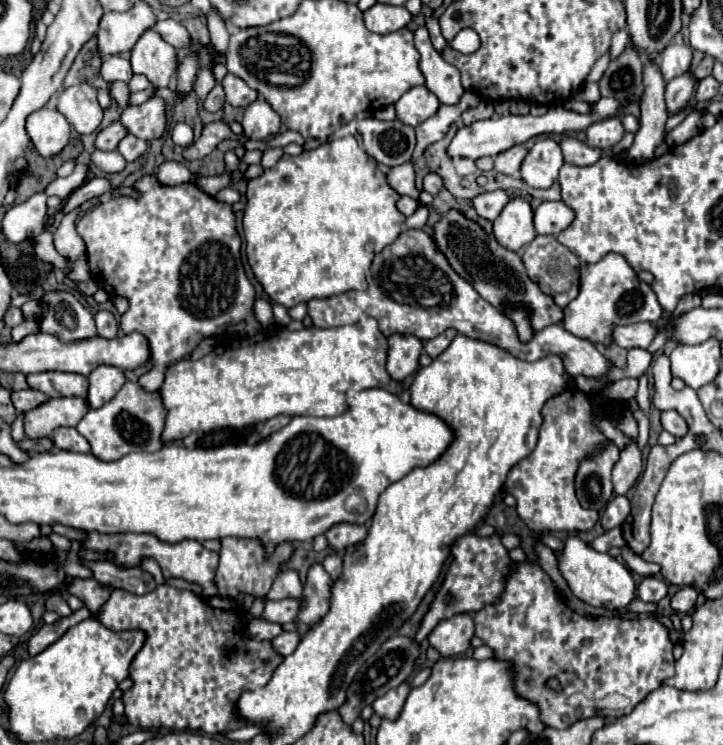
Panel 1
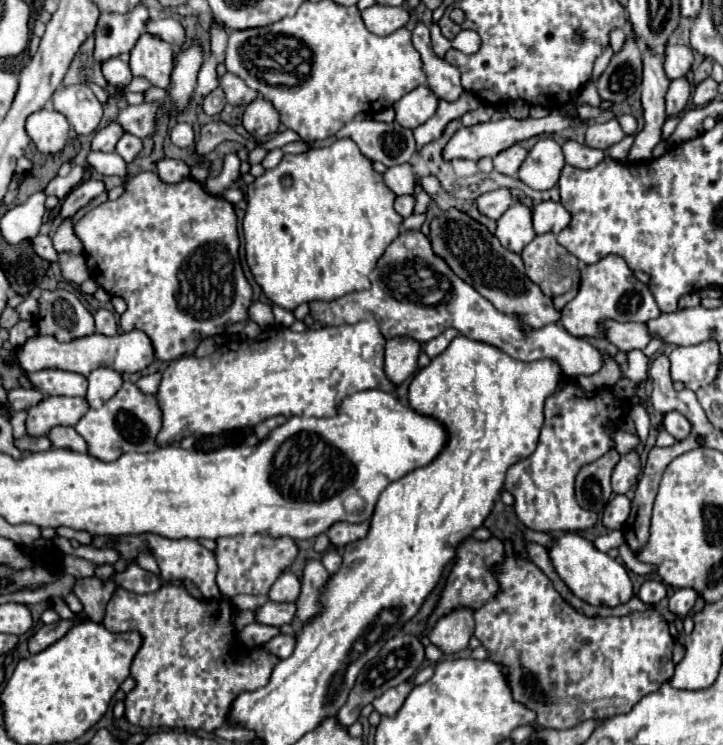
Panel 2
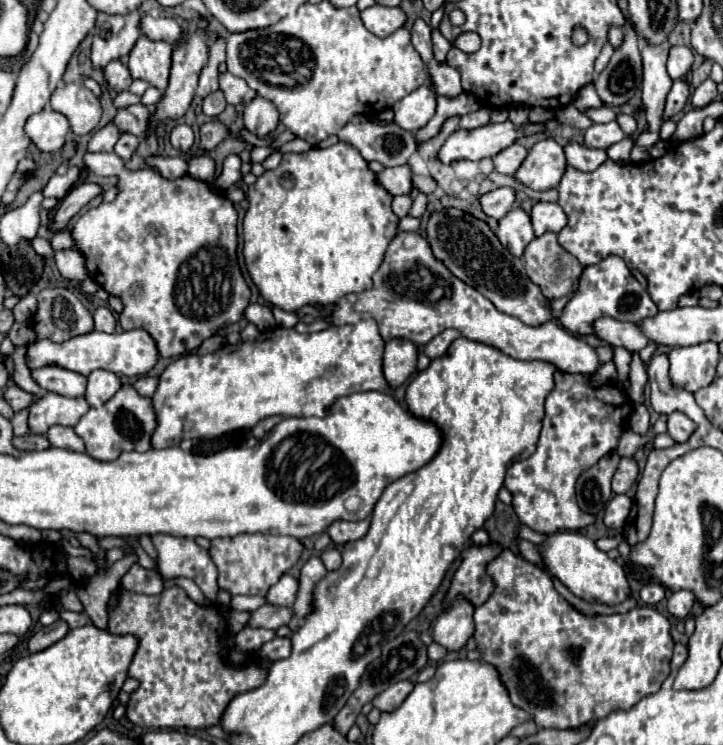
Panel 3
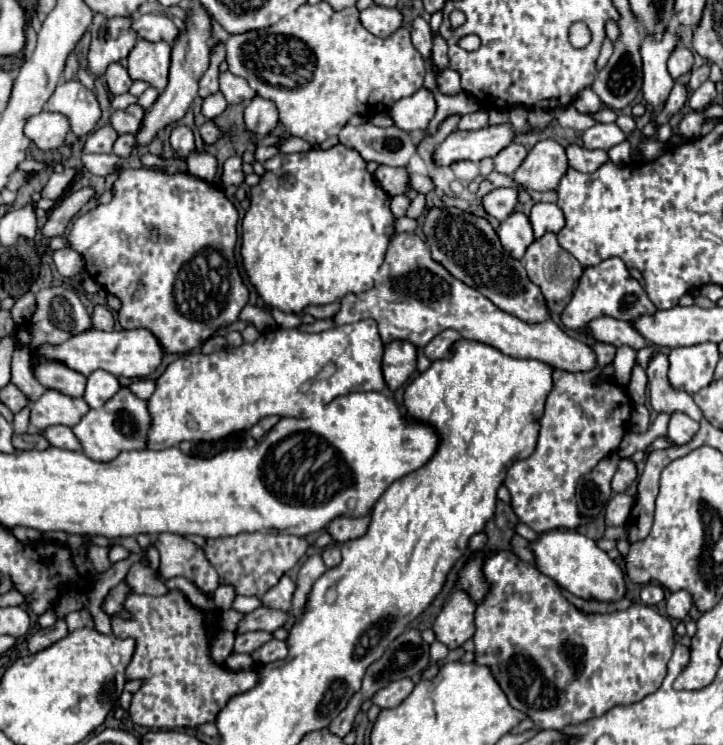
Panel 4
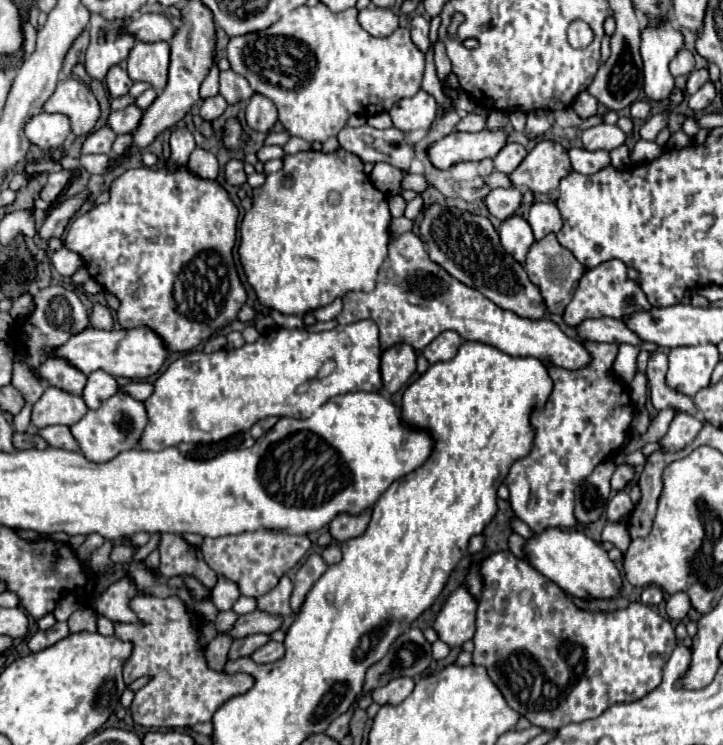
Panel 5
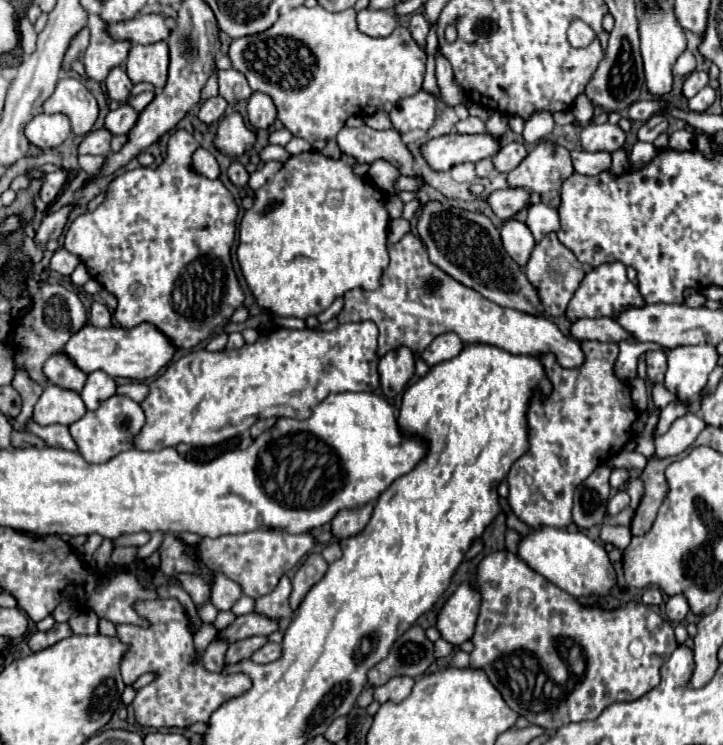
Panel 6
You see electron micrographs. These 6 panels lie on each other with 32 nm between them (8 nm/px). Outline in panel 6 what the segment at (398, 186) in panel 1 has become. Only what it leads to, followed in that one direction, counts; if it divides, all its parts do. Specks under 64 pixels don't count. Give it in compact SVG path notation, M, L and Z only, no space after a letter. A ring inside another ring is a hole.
M374 160L368 170L368 180L382 192L382 194L392 194L392 184L400 176L400 172L386 160Z

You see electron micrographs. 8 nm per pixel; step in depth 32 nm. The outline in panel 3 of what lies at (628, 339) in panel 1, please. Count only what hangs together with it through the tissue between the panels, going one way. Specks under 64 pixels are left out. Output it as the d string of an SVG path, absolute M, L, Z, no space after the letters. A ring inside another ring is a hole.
M600 318L594 322L594 332L600 340L612 344L614 348L624 346L632 352L642 350L648 344L648 338L640 332L634 322L620 322L614 318Z

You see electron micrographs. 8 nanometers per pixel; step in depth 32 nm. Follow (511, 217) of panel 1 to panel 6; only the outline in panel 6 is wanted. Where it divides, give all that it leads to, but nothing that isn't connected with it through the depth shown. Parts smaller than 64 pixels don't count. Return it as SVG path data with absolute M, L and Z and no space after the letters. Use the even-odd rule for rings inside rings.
M516 218L508 220L502 226L502 244L504 244L504 250L510 254L510 258L520 268L524 268L528 264L532 248L534 248L534 240L524 222L518 222Z

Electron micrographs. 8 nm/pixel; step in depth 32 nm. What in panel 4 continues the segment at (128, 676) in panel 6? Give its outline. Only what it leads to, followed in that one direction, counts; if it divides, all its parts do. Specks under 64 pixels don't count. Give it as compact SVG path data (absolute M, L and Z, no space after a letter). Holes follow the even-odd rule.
M172 590L162 598L130 594L126 608L132 612L132 620L112 618L112 631L119 638L132 638L136 642L134 656L126 666L126 680L144 680L128 710L134 724L146 728L196 728L198 724L214 722L216 712L234 694L258 684L256 672L228 672L212 664L206 628L214 620L190 606L180 590Z

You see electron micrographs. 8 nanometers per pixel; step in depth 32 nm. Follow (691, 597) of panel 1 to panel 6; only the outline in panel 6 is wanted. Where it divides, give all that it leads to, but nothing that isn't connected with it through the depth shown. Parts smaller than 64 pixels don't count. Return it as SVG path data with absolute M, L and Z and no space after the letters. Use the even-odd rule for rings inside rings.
M682 594L668 598L668 602L666 602L666 616L668 616L670 622L680 624L686 614L688 614L688 602L686 602L686 598Z

